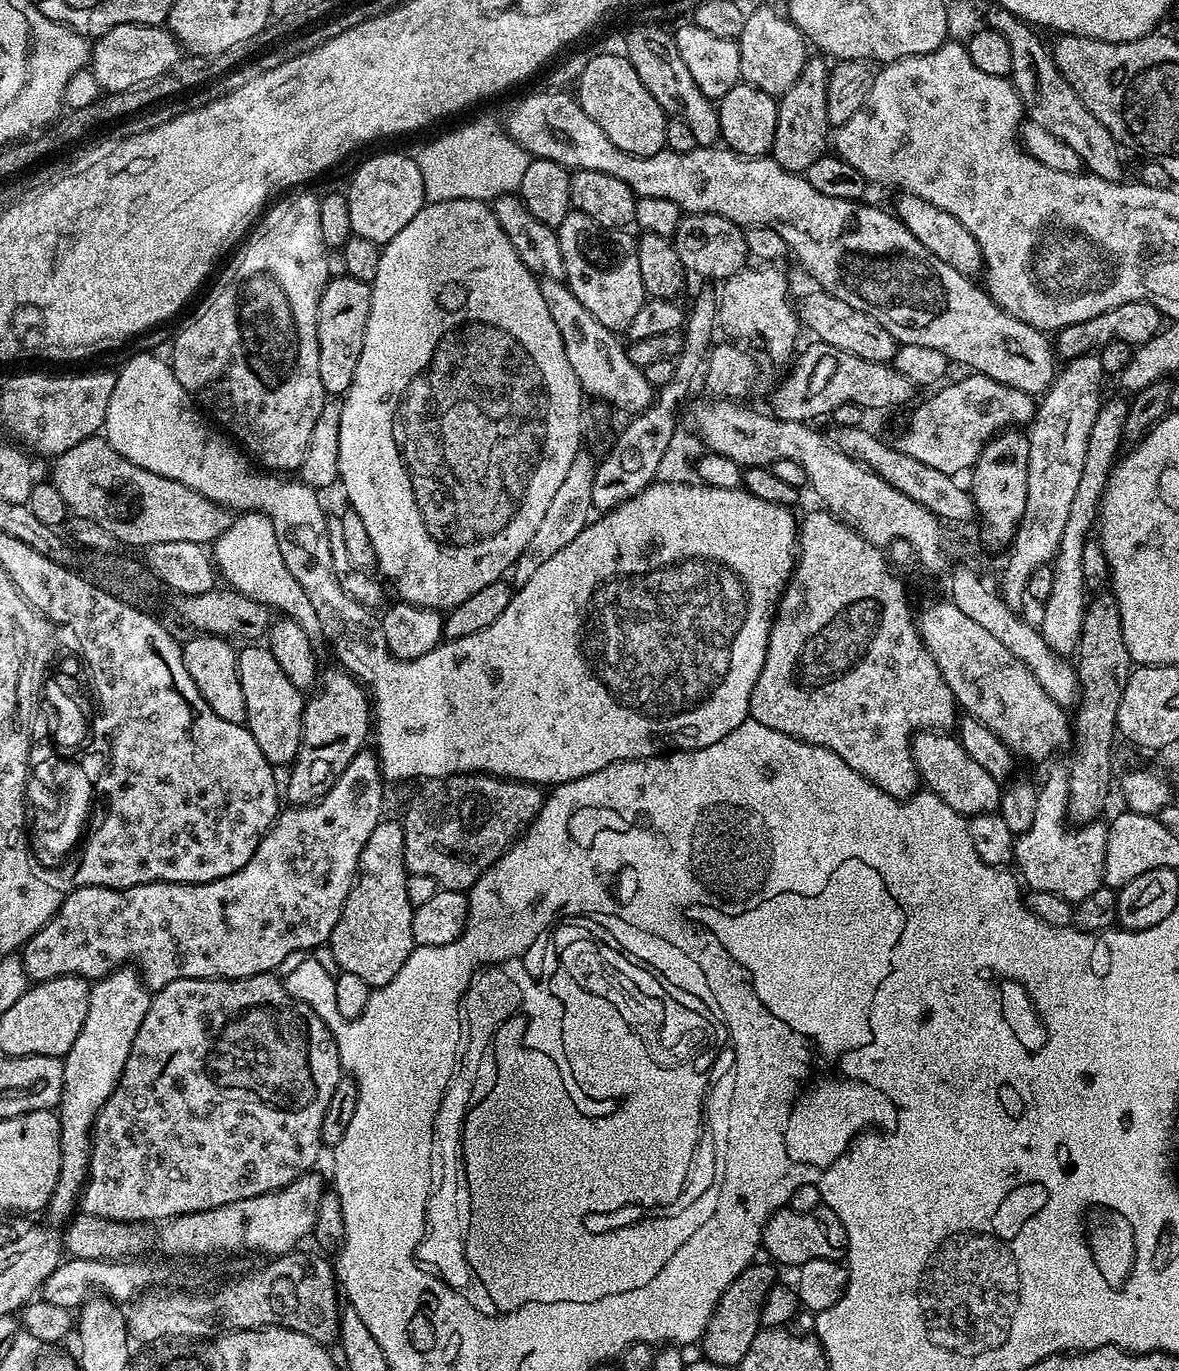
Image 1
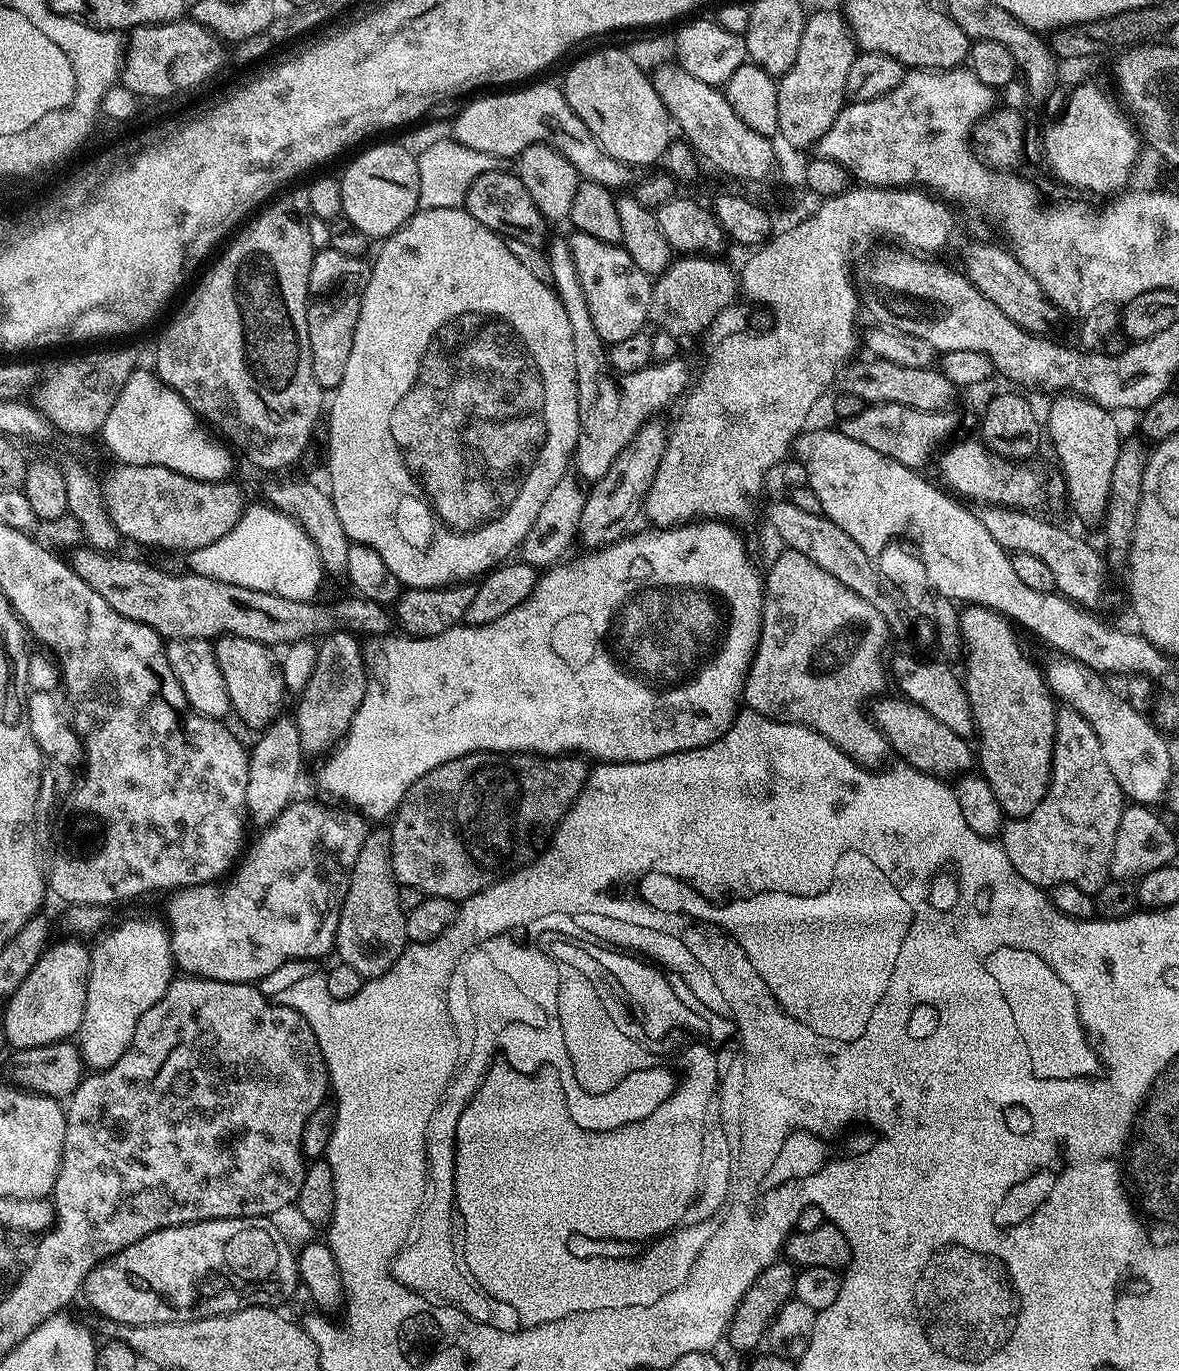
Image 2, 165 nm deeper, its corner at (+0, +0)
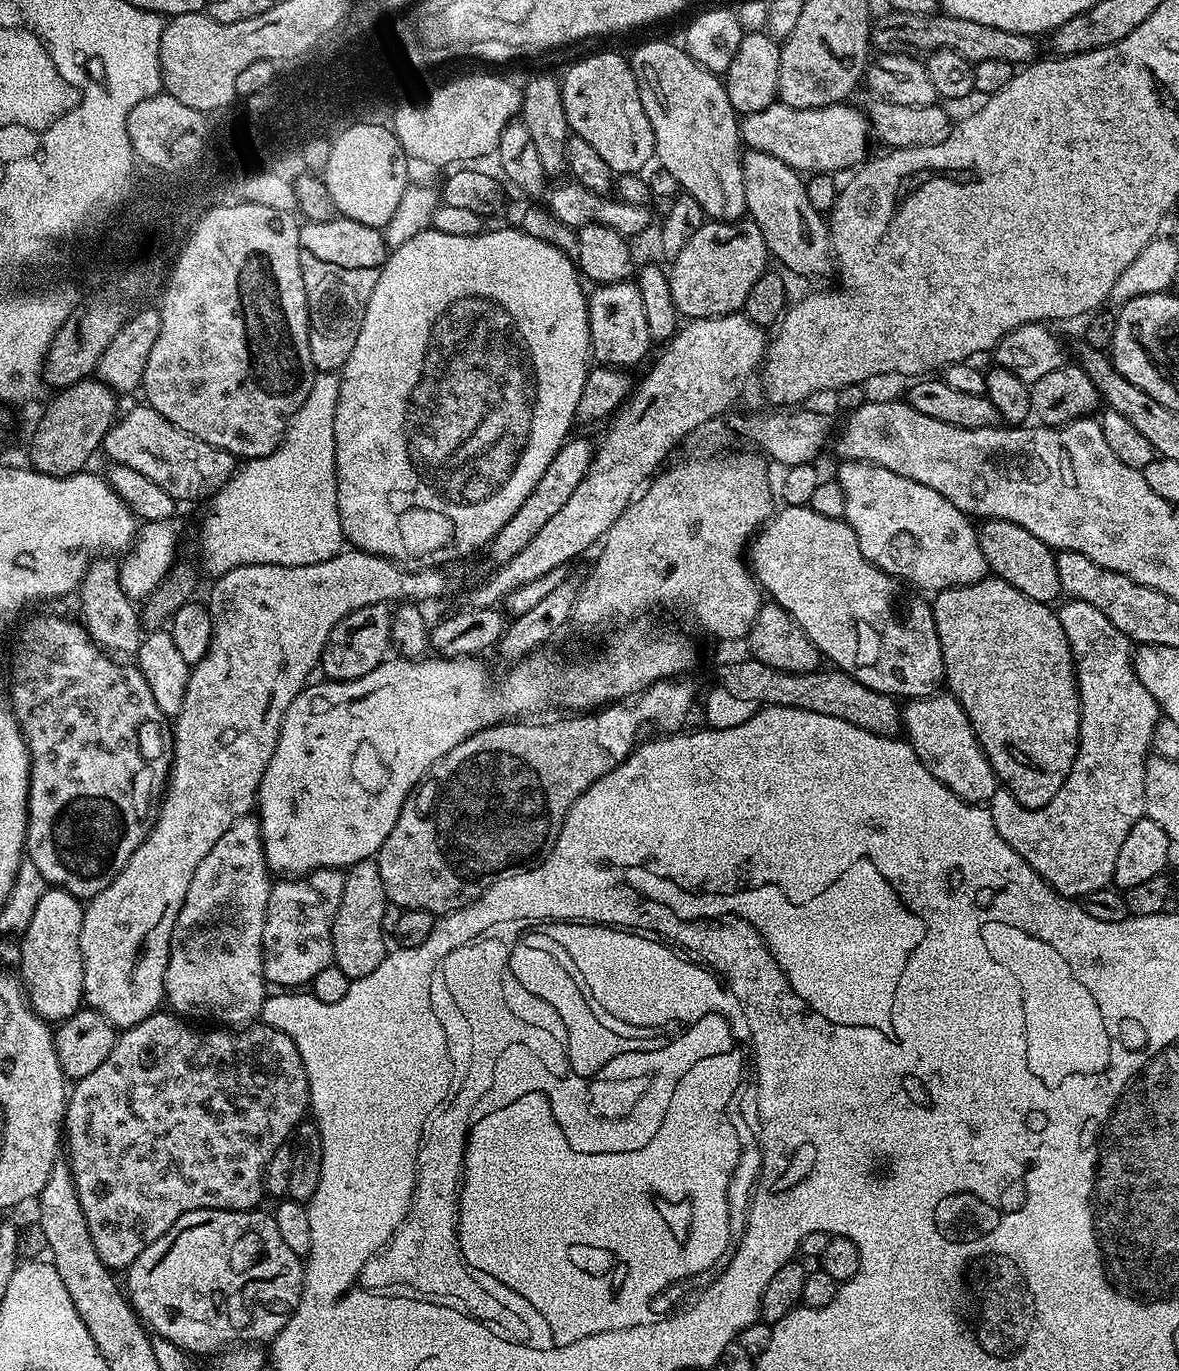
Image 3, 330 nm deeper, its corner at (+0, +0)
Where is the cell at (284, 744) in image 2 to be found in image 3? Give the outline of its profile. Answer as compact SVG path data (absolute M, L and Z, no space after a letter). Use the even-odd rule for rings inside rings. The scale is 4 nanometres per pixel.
M252 814L238 818L234 826L214 842L214 850L202 858L198 870L194 870L190 890L186 890L186 902L182 902L182 910L174 922L164 995L167 1007L175 1015L193 1021L213 1020L211 1023L216 1026L247 1026L259 1017L266 995L264 923L273 885L268 876L270 869L264 857L259 819Z

